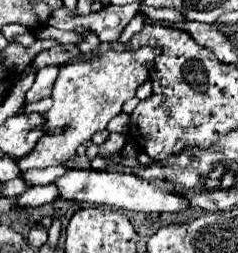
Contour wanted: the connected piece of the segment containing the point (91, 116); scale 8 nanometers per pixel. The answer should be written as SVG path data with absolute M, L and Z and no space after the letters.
M113 43L113 49L75 63L67 63L59 69L59 77L53 85L53 107L45 113L45 135L37 141L35 149L17 159L17 167L21 173L33 167L49 167L49 165L63 165L71 157L77 155L77 147L87 143L97 131L105 129L107 123L121 113L121 107L127 99L135 97L135 91L141 83L151 77L153 59L157 49L153 47L139 47L127 49L123 43Z

